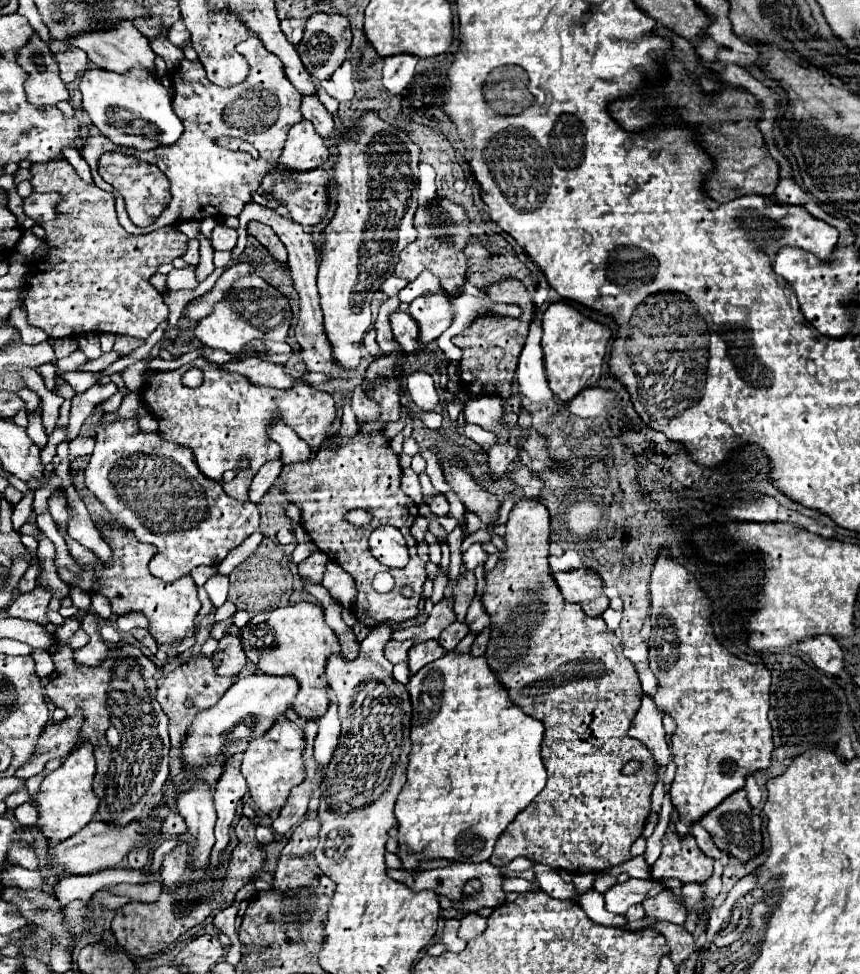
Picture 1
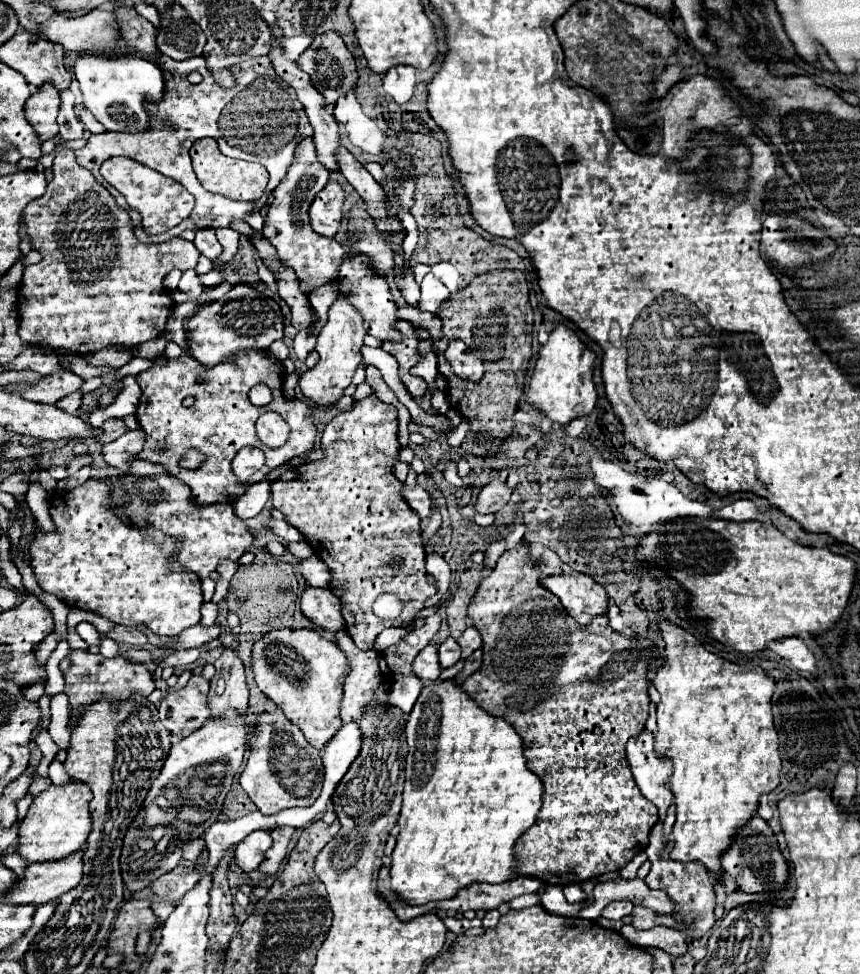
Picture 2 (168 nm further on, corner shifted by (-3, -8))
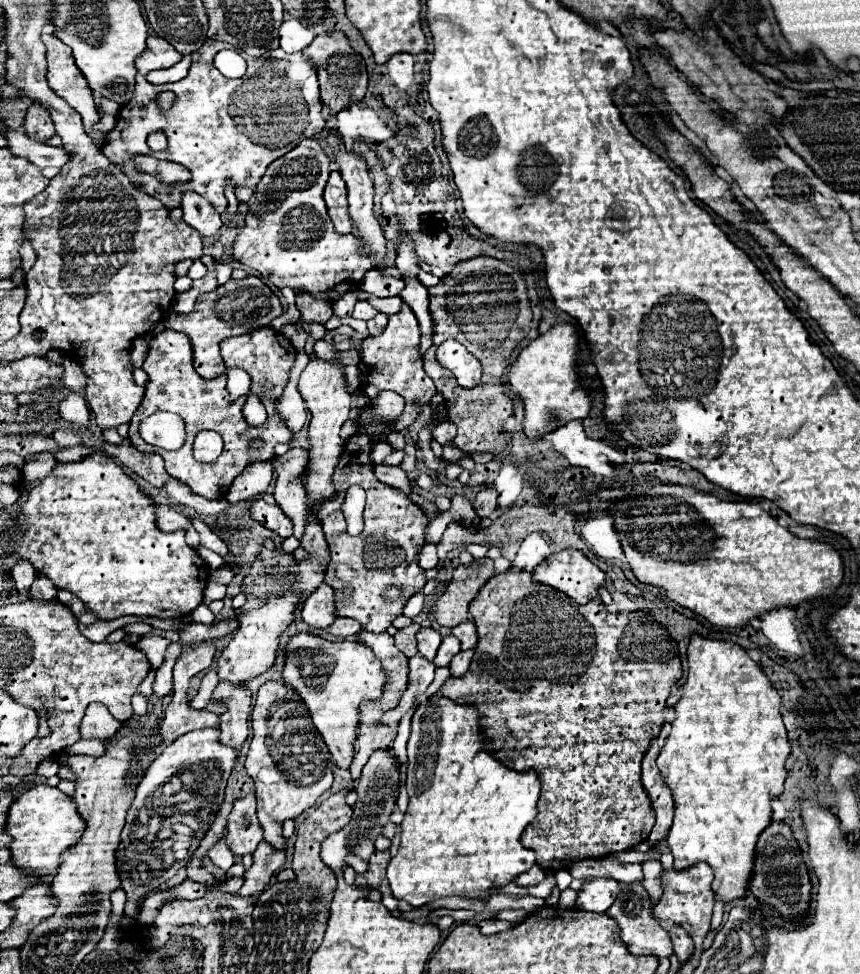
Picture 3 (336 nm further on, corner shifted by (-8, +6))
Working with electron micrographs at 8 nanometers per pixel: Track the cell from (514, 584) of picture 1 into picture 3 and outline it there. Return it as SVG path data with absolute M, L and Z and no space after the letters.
M514 570L498 574L484 584L480 594L470 604L470 616L472 616L476 630L478 630L478 644L476 644L472 664L464 676L460 676L460 678L450 676L442 684L440 694L450 698L456 704L470 704L470 706L478 708L480 734L484 738L486 752L496 756L510 770L538 772L538 778L542 784L540 798L538 798L538 816L522 832L522 836L520 836L522 846L532 848L536 852L536 862L544 870L562 870L562 868L568 868L568 864L572 864L572 862L586 860L586 858L604 858L604 856L610 856L610 854L616 854L622 850L630 850L636 844L644 842L654 826L654 810L652 810L650 798L646 796L646 790L642 788L642 782L640 782L640 762L642 762L646 750L650 748L650 740L660 734L660 730L664 726L662 712L664 712L666 702L670 698L670 690L682 678L678 644L674 642L670 632L646 612L612 614L606 610L606 606L598 598L580 606L578 602L570 600L566 594L562 594L550 586L534 582L532 574L514 572Z

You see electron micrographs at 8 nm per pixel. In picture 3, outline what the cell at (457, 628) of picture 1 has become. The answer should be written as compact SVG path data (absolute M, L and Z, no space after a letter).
M446 636L438 648L438 654L434 658L434 664L436 666L448 666L450 660L460 652L460 644L458 644L458 638L456 636Z

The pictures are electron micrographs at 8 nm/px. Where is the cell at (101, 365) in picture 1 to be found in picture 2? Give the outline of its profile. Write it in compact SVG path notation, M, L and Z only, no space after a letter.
M61 370L61 372L45 376L37 384L23 384L21 382L19 386L29 386L29 390L23 394L23 398L33 400L33 402L43 402L43 404L55 404L63 396L79 390L83 382L85 380L79 378L77 374L73 374L69 370Z

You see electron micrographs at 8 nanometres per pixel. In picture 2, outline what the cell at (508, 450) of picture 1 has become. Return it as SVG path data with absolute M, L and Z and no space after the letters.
M497 476L489 484L483 486L475 508L477 512L483 512L483 514L499 512L509 502L509 498L511 498L511 486Z

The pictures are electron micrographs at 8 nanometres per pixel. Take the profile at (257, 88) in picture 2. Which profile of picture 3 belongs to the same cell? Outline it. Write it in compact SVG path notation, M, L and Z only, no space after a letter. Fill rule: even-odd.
M156 34L148 36L146 52L135 61L137 75L134 96L118 112L116 126L114 130L110 130L110 140L100 146L102 152L114 164L124 164L126 174L132 170L136 178L140 176L136 180L136 186L146 194L162 198L174 192L196 190L200 196L208 198L222 214L228 206L228 200L224 196L226 184L256 188L272 160L290 152L306 136L316 136L324 130L324 118L320 114L322 104L318 100L316 68L304 58L302 52L286 54L282 48L276 48L260 58L254 58L235 47L235 50L246 58L248 70L242 78L228 80L216 70L212 60L216 52L231 47L233 48L233 45L226 42L206 40L200 50L190 54L192 66L184 80L154 86L146 80L146 74L150 70L174 66L182 60L182 54L176 52L174 46L168 44L164 38ZM164 90L174 92L176 96L170 110L160 110L158 106L158 96ZM152 132L166 134L166 150L152 152L148 148L146 138ZM136 154L146 154L158 160L182 164L190 170L190 180L186 184L162 184L162 180L146 176L134 166L132 156ZM142 176L146 176L148 182L144 182Z

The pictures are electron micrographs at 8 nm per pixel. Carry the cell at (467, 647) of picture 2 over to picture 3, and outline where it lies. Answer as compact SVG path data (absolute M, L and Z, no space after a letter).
M464 622L464 624L458 624L456 628L452 628L452 634L460 640L460 648L462 650L470 650L470 648L476 648L476 626L472 622Z

